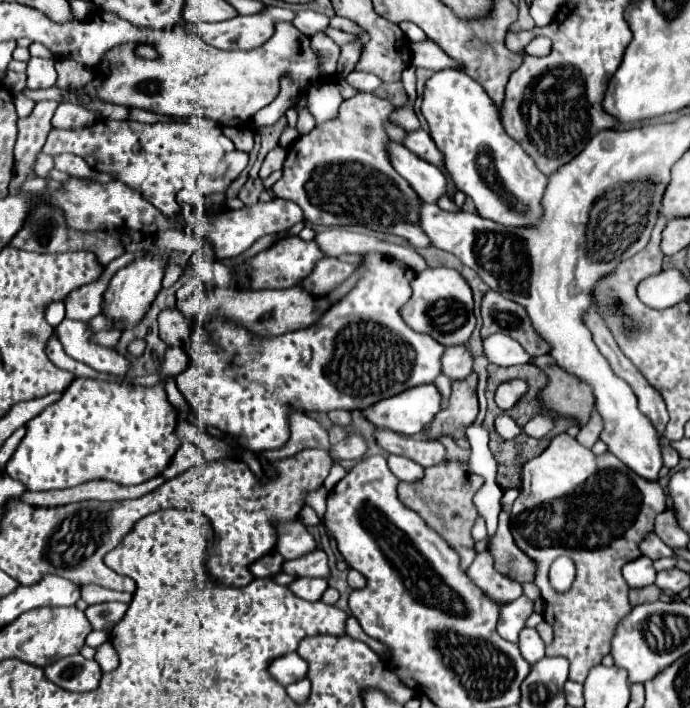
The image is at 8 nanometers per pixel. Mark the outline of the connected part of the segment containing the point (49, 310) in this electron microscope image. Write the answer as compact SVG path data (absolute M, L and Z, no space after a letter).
M50 302L44 308L44 316L46 316L46 322L56 328L64 320L64 302Z

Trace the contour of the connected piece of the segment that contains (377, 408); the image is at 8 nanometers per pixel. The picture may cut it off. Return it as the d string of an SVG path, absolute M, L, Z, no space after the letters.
M422 384L372 404L370 408L362 410L362 416L378 428L390 428L392 432L412 436L432 422L438 410L440 394L436 386Z

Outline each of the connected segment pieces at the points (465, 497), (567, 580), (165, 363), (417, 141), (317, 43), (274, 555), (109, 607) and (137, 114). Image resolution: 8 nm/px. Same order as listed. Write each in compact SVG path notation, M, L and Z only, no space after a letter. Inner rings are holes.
M438 438L446 450L448 450L448 458L446 462L426 468L424 470L424 478L416 480L416 482L400 482L398 484L398 498L412 508L414 512L420 514L420 518L426 522L426 526L430 526L436 534L440 534L460 556L460 566L462 570L468 570L470 562L474 560L474 540L470 536L470 530L476 522L476 508L472 504L472 496L476 494L476 490L482 486L482 476L478 474L470 474L468 464L466 464L466 454L470 454L468 450L460 450L454 440L450 438Z
M562 556L562 558L556 558L550 566L550 572L548 572L548 580L550 580L550 586L558 592L558 594L564 594L570 584L574 582L574 576L576 576L576 570L574 570L574 562L570 562L570 558Z
M168 348L166 358L160 362L160 374L162 376L176 376L184 372L190 364L190 358L184 348Z
M416 130L416 132L408 132L404 138L404 146L408 150L412 150L416 156L424 158L426 162L438 166L440 170L444 170L444 156L438 150L438 146L434 144L434 140L430 138L428 132L424 130Z
M316 32L312 36L312 46L318 54L318 58L322 58L322 70L324 74L336 74L336 62L338 62L338 56L340 56L340 48L334 44L334 40L324 32Z
M270 552L262 558L258 558L256 562L250 564L250 572L256 576L256 578L262 578L262 576L274 576L282 570L282 556L278 552Z
M106 602L106 604L94 604L88 606L85 615L93 630L104 630L112 628L116 622L124 618L128 610L128 604L122 602Z
M128 108L130 110L130 118L132 120L140 120L140 122L158 122L158 120L170 120L170 118L164 118L160 114L154 114L154 112L148 112L148 110L142 110L142 108Z

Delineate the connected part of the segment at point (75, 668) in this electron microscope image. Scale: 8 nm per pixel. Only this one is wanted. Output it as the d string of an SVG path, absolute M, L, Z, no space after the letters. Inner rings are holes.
M66 656L44 668L48 680L70 692L94 690L102 678L102 670L94 660L82 656Z

